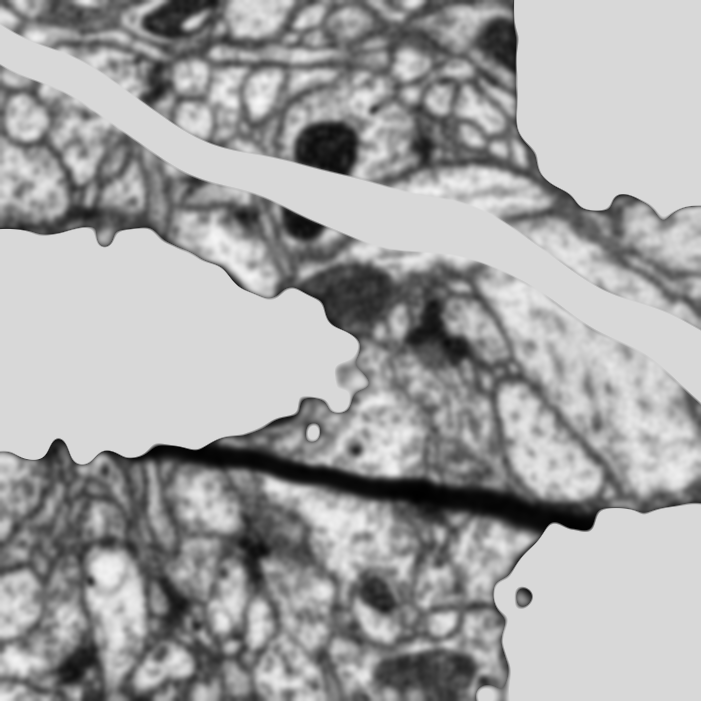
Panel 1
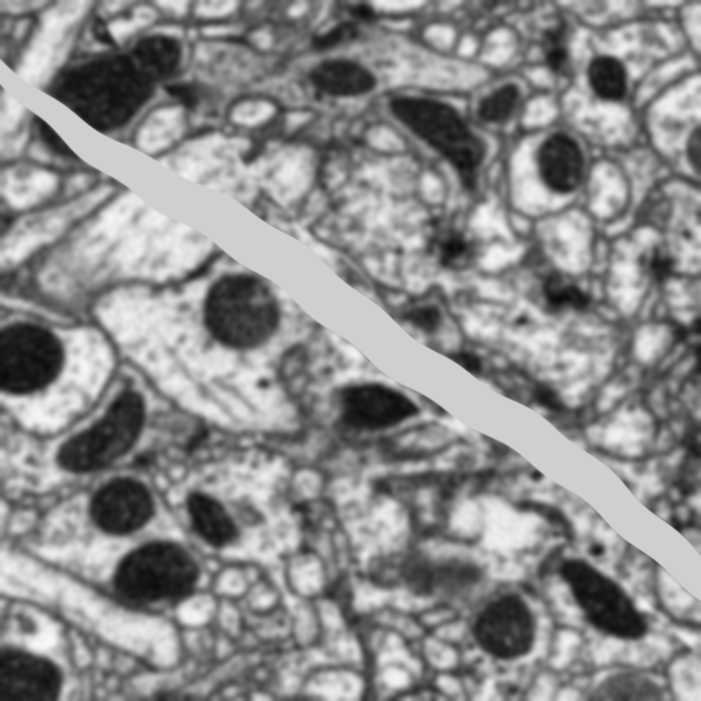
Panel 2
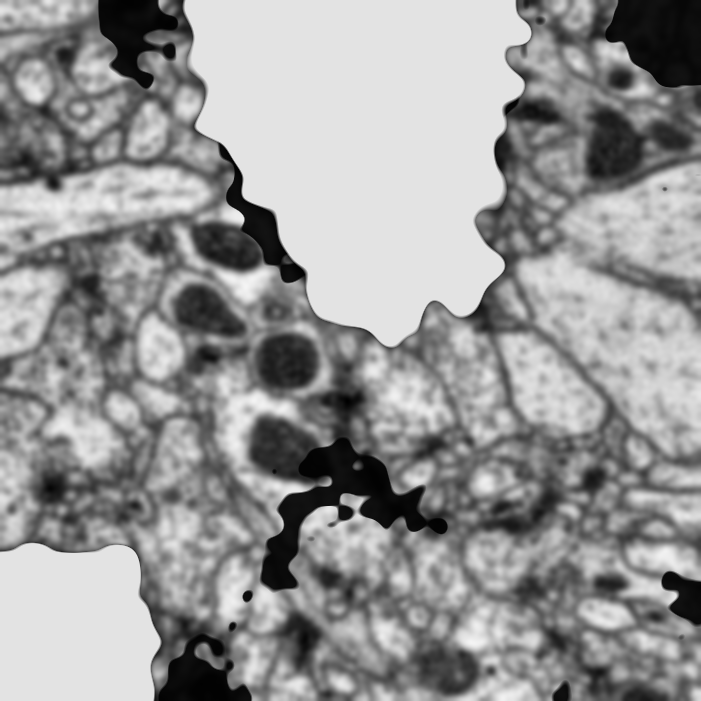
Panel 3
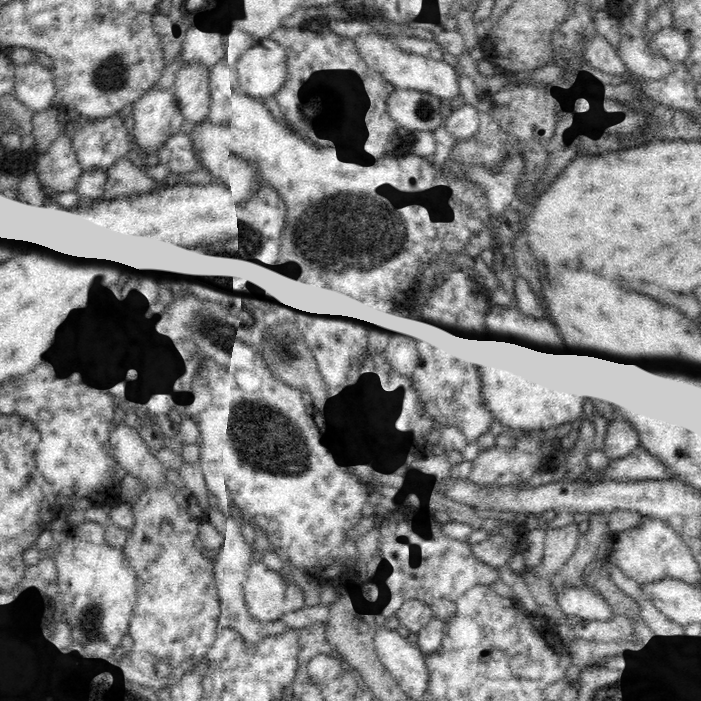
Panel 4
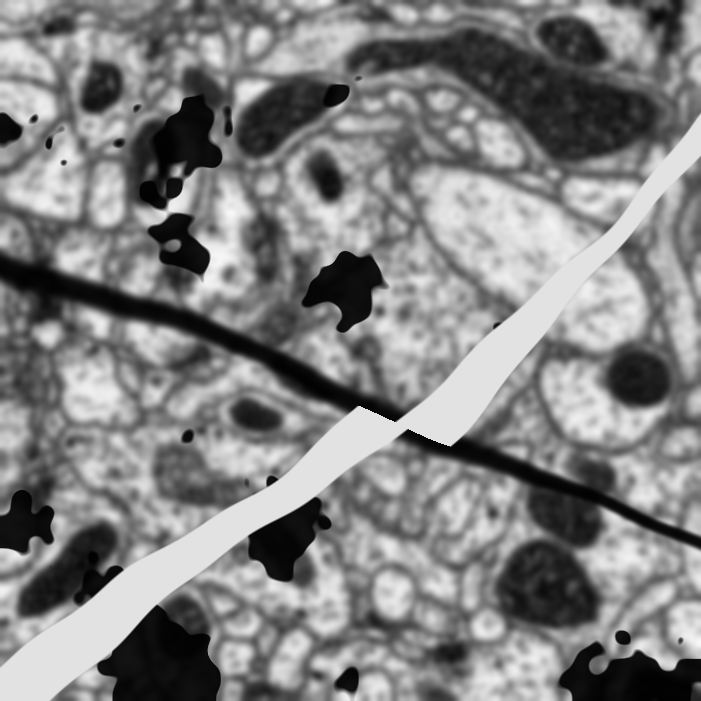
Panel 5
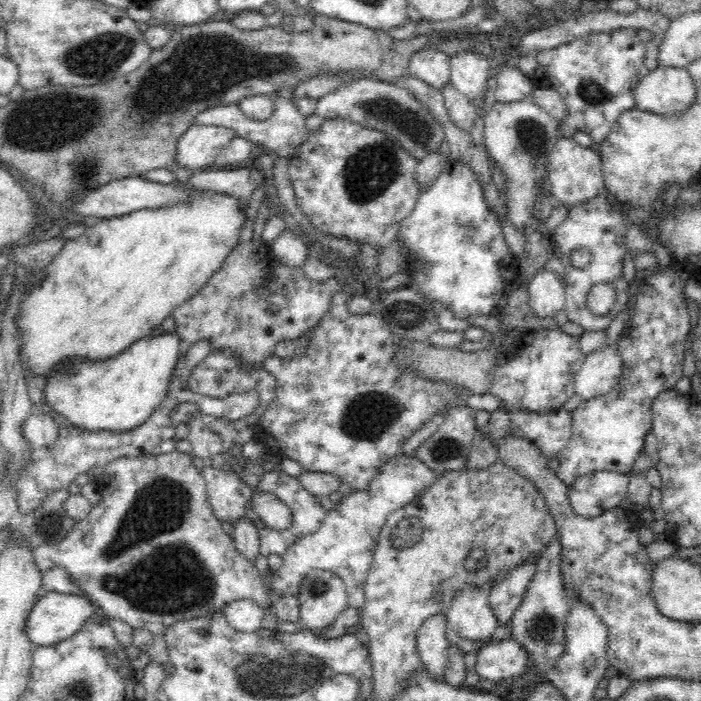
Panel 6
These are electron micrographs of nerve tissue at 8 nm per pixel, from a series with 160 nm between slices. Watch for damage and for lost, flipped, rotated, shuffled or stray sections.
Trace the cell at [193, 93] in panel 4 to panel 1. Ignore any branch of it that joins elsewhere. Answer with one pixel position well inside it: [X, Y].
[194, 122]

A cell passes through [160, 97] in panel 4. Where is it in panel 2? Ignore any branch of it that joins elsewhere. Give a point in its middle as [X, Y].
[607, 187]

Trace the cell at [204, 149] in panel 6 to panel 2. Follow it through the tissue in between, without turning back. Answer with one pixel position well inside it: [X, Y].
[166, 126]

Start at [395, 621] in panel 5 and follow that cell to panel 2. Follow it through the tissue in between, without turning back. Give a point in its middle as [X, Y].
[306, 574]

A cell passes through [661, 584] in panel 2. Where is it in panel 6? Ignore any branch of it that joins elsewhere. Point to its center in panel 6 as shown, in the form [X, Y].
[683, 592]

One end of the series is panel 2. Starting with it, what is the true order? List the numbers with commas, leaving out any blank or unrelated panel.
2, 5, 6, 1, 3, 4

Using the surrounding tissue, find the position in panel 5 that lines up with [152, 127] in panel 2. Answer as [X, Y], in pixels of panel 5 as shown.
[524, 149]

